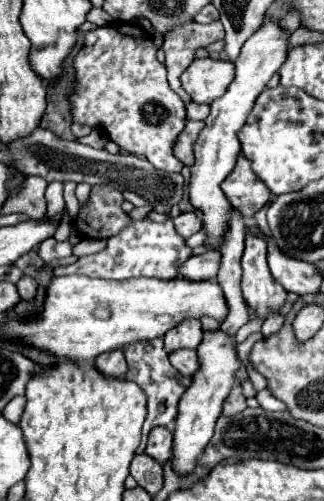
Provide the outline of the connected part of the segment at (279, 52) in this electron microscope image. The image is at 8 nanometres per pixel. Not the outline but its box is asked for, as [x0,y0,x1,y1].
[189,16,291,248]

